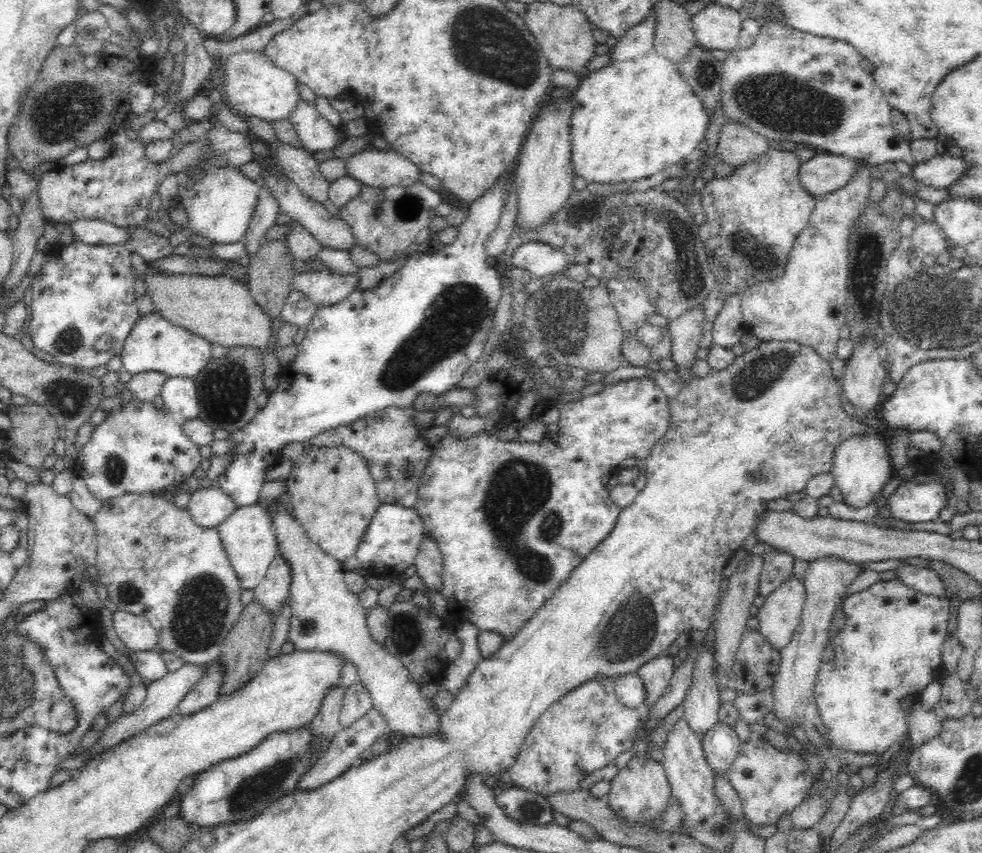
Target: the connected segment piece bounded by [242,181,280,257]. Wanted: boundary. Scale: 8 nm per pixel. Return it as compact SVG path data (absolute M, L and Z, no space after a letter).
M260 184L257 203L254 207L252 218L250 219L245 236L242 238L245 242L247 253L250 257L258 252L260 245L264 242L265 232L274 224L278 218L279 206L274 195L266 189L266 185Z

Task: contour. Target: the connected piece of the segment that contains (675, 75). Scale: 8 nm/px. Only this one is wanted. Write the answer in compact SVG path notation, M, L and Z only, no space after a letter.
M650 49L642 56L625 60L609 63L608 66L596 69L593 72L588 72L582 79L578 88L574 92L572 98L572 112L571 128L570 128L570 155L572 155L572 168L574 174L581 176L586 183L610 183L624 182L627 180L640 180L652 176L668 166L684 162L698 144L704 140L704 134L709 125L709 114L707 114L706 107L702 103L702 98L696 96L692 87L686 83L684 77L680 75L677 66L672 64L668 59L664 58L661 54L657 54L656 49Z

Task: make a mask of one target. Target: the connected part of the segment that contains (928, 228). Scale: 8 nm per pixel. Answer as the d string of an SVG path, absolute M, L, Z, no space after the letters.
M925 221L918 224L911 235L911 251L918 252L920 256L929 254L936 258L949 241L943 228L934 221Z

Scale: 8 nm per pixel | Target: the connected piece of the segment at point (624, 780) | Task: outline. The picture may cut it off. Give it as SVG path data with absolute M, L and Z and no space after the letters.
M638 750L610 781L611 789L605 797L610 809L622 819L649 826L650 822L660 818L660 814L668 808L671 786L661 762L652 759L644 750Z

